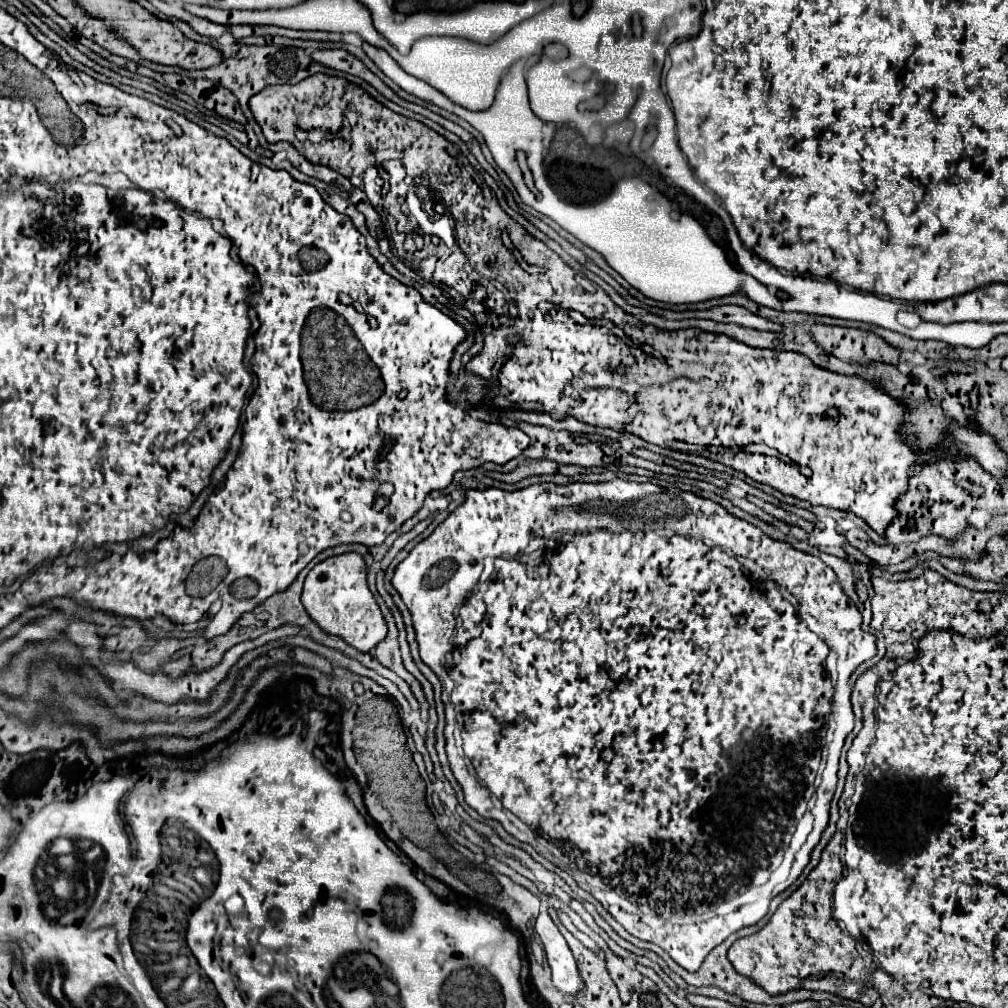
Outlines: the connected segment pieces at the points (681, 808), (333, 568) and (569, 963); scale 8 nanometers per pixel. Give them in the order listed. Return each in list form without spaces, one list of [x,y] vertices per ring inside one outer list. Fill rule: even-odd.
[[[615,478],[615,480],[611,480],[611,482],[601,482],[601,484],[579,484],[579,482],[575,482],[575,484],[567,484],[567,486],[557,486],[557,484],[535,484],[535,486],[527,486],[527,488],[523,488],[523,490],[515,490],[515,492],[507,492],[507,490],[499,490],[499,488],[485,488],[485,490],[467,490],[467,498],[465,498],[465,502],[463,502],[463,504],[461,504],[461,506],[459,506],[459,508],[455,508],[455,510],[453,510],[453,512],[451,512],[451,514],[449,514],[449,518],[447,518],[447,520],[445,520],[445,522],[441,522],[441,524],[439,524],[439,526],[437,526],[437,528],[435,528],[435,530],[433,530],[433,534],[431,534],[431,536],[429,536],[429,538],[425,538],[425,540],[421,540],[421,542],[419,542],[419,544],[417,544],[417,546],[415,546],[415,548],[413,548],[413,550],[411,550],[411,552],[409,552],[409,556],[407,556],[407,558],[405,558],[405,560],[403,560],[403,562],[401,562],[401,564],[399,564],[399,566],[397,566],[397,568],[395,568],[395,574],[393,574],[393,580],[391,580],[391,582],[393,582],[393,586],[395,586],[395,588],[397,588],[397,592],[399,592],[399,594],[401,594],[401,598],[403,598],[403,602],[405,602],[405,604],[407,604],[407,608],[409,608],[409,610],[411,610],[411,616],[413,616],[413,628],[415,628],[415,634],[417,634],[417,642],[419,642],[419,652],[421,652],[421,660],[423,660],[423,662],[425,662],[425,664],[427,664],[427,666],[429,666],[429,668],[431,668],[431,670],[433,670],[433,672],[435,672],[435,674],[437,674],[437,676],[439,676],[439,680],[441,680],[441,684],[443,684],[443,702],[445,702],[445,714],[447,714],[447,726],[445,726],[445,736],[447,736],[447,756],[449,756],[449,764],[451,764],[451,770],[453,770],[453,774],[455,774],[455,778],[457,778],[457,782],[459,782],[459,784],[461,784],[461,788],[463,788],[463,794],[465,794],[465,802],[467,802],[467,804],[469,804],[469,806],[471,806],[471,808],[475,808],[475,810],[477,810],[477,812],[479,812],[479,814],[481,814],[481,816],[483,816],[483,818],[495,818],[495,820],[499,820],[499,822],[501,822],[501,824],[503,824],[503,828],[505,828],[505,830],[507,830],[507,832],[509,832],[509,834],[513,834],[513,836],[515,836],[515,838],[519,838],[519,840],[521,840],[521,842],[529,842],[529,844],[533,844],[533,840],[537,840],[537,836],[541,836],[541,838],[543,838],[543,840],[539,840],[539,842],[541,842],[541,846],[545,846],[545,848],[547,848],[547,856],[545,856],[545,858],[547,858],[547,860],[549,860],[549,862],[553,862],[553,864],[555,864],[555,866],[559,866],[559,868],[561,868],[561,870],[565,870],[565,872],[567,872],[567,874],[571,874],[571,876],[573,876],[573,878],[575,878],[575,882],[577,882],[577,884],[579,884],[579,886],[581,886],[581,888],[583,888],[583,890],[587,890],[587,892],[591,892],[591,894],[593,894],[593,896],[594,896],[594,897],[595,897],[595,898],[596,898],[596,899],[597,899],[597,900],[598,900],[598,901],[599,901],[599,902],[600,902],[600,903],[601,903],[601,904],[602,904],[602,906],[603,906],[603,907],[604,907],[604,908],[605,908],[605,909],[606,909],[606,910],[607,910],[607,911],[608,911],[608,912],[609,912],[609,914],[611,914],[611,916],[613,916],[613,918],[615,918],[615,920],[617,920],[617,922],[619,922],[619,924],[621,924],[621,926],[623,926],[623,928],[625,928],[625,930],[627,930],[627,932],[629,932],[629,934],[633,934],[633,936],[635,936],[635,938],[639,938],[639,940],[642,940],[642,941],[648,941],[648,942],[652,942],[652,943],[655,943],[655,944],[657,944],[657,946],[661,946],[661,948],[663,948],[663,950],[665,950],[665,952],[669,952],[669,956],[671,956],[671,958],[673,958],[673,960],[675,960],[675,962],[677,962],[677,964],[679,964],[679,966],[683,966],[683,968],[685,968],[685,970],[689,970],[689,972],[695,972],[695,970],[697,970],[697,968],[699,968],[699,966],[701,966],[701,962],[703,962],[703,960],[705,960],[705,956],[707,956],[707,954],[709,954],[709,952],[711,952],[711,950],[713,950],[713,948],[715,948],[715,946],[719,946],[719,944],[721,944],[721,942],[723,942],[723,940],[725,940],[725,938],[727,938],[727,936],[729,936],[729,934],[733,934],[733,932],[737,932],[737,930],[739,930],[739,928],[745,928],[745,926],[751,926],[751,924],[755,924],[755,922],[757,922],[757,920],[761,920],[761,918],[763,918],[763,916],[765,916],[765,914],[767,914],[767,908],[769,908],[769,902],[771,902],[771,900],[773,900],[773,898],[775,898],[775,896],[777,896],[777,894],[779,894],[779,892],[773,892],[773,890],[771,890],[771,885],[772,885],[772,886],[774,886],[774,887],[775,887],[775,886],[777,886],[777,887],[779,887],[779,886],[781,886],[781,885],[782,885],[782,883],[784,883],[784,882],[785,882],[785,881],[787,881],[787,884],[785,884],[785,886],[789,886],[789,884],[791,884],[791,882],[793,882],[793,880],[795,880],[795,878],[797,878],[797,876],[799,876],[799,874],[801,874],[801,872],[803,872],[803,868],[805,868],[805,866],[807,866],[807,864],[809,864],[809,854],[811,854],[811,850],[813,850],[813,846],[817,846],[817,842],[819,842],[819,838],[821,838],[821,834],[823,834],[823,830],[825,830],[825,826],[827,826],[827,822],[829,822],[829,802],[831,802],[831,798],[833,798],[833,792],[835,792],[835,786],[837,786],[837,766],[839,766],[839,754],[841,754],[841,748],[843,748],[843,740],[845,740],[845,736],[847,736],[847,734],[849,734],[849,732],[851,732],[851,730],[853,730],[853,718],[855,718],[855,716],[853,716],[853,710],[851,710],[851,700],[849,700],[849,696],[851,696],[851,688],[849,688],[849,678],[851,678],[851,674],[853,674],[853,672],[855,672],[855,670],[857,670],[857,666],[859,666],[859,664],[863,664],[863,662],[865,662],[865,660],[869,660],[869,658],[873,658],[873,656],[875,656],[875,652],[877,652],[877,650],[875,650],[875,636],[873,636],[873,634],[867,634],[867,632],[863,632],[863,630],[861,630],[861,614],[859,614],[859,610],[857,610],[857,606],[855,606],[855,604],[853,604],[853,600],[849,600],[849,596],[845,596],[845,592],[843,592],[843,590],[841,590],[841,586],[839,586],[839,582],[837,582],[837,576],[835,576],[835,574],[833,574],[833,570],[831,570],[831,568],[829,568],[829,566],[825,566],[825,564],[823,564],[823,562],[821,562],[821,560],[819,560],[819,558],[815,558],[815,556],[811,556],[811,554],[805,554],[805,552],[799,552],[799,550],[795,550],[795,548],[791,548],[791,546],[789,546],[789,544],[787,544],[787,542],[779,542],[779,540],[773,540],[773,538],[769,538],[769,536],[765,536],[765,534],[763,534],[763,532],[761,532],[761,530],[759,530],[759,528],[755,528],[755,526],[753,526],[753,524],[749,524],[749,522],[745,522],[745,520],[739,520],[739,518],[735,518],[735,516],[731,516],[731,514],[729,514],[729,512],[727,512],[727,510],[723,510],[723,506],[721,506],[721,504],[717,504],[717,502],[711,502],[711,500],[705,500],[705,498],[699,498],[699,496],[695,496],[695,494],[691,494],[691,492],[681,492],[681,490],[677,490],[677,488],[661,488],[661,486],[657,486],[657,484],[651,484],[651,482],[649,482],[649,484],[639,484],[639,482],[625,482],[625,480],[619,480],[619,478]],[[591,528],[593,528],[593,530],[595,530],[595,532],[593,532],[593,534],[563,534],[563,536],[557,536],[557,538],[551,538],[551,540],[549,540],[549,542],[547,542],[547,544],[545,544],[545,548],[541,548],[541,550],[537,550],[537,552],[533,552],[533,554],[523,554],[523,556],[517,556],[517,554],[521,554],[521,552],[523,552],[523,550],[525,550],[525,548],[527,548],[527,544],[529,544],[529,540],[531,540],[531,538],[533,538],[533,536],[551,536],[551,534],[555,534],[555,532],[565,532],[565,530],[569,530],[569,532],[589,532],[589,530],[591,530]],[[487,556],[493,556],[493,558],[497,558],[497,560],[495,560],[495,572],[493,572],[493,576],[491,576],[491,578],[489,578],[489,582],[483,582],[483,584],[479,584],[479,576],[481,576],[481,564],[483,564],[483,560],[485,560],[485,558],[487,558]],[[451,650],[453,650],[453,656],[451,656],[451,662],[449,662],[449,674],[447,674],[447,668],[445,668],[445,658],[447,658],[447,654],[449,654],[449,652],[451,652]],[[831,651],[833,651],[833,652],[837,652],[837,686],[835,686],[835,694],[834,694],[834,686],[833,686],[833,684],[831,684],[831,683],[832,683],[832,681],[831,681],[831,678],[830,678],[830,677],[829,677],[829,674],[827,674],[827,668],[825,668],[825,658],[827,658],[827,654],[829,654],[829,653],[830,653],[830,652],[831,652]],[[829,712],[831,712],[831,714],[833,714],[833,718],[835,718],[835,724],[837,724],[837,726],[835,726],[835,734],[833,734],[833,742],[831,742],[831,744],[829,744],[829,748],[827,748],[827,752],[829,752],[829,754],[827,754],[827,764],[825,764],[825,770],[823,770],[823,774],[821,774],[821,784],[819,784],[819,788],[817,788],[817,802],[815,802],[815,806],[813,806],[813,810],[811,810],[811,814],[813,814],[813,815],[812,815],[812,817],[813,817],[813,820],[804,820],[804,817],[803,817],[803,820],[802,820],[802,819],[801,819],[801,816],[803,816],[803,814],[805,814],[805,810],[807,810],[807,802],[809,802],[809,798],[811,798],[811,796],[813,796],[813,792],[815,792],[815,786],[813,786],[813,780],[815,780],[815,774],[817,774],[817,768],[819,768],[819,760],[821,760],[821,748],[823,748],[823,740],[825,740],[825,732],[827,732],[827,729],[828,729],[828,721],[829,721]],[[477,779],[478,779],[478,780],[481,780],[481,782],[483,782],[483,784],[485,784],[485,786],[487,786],[487,788],[489,788],[489,790],[491,790],[491,792],[493,792],[493,794],[495,794],[495,796],[499,796],[499,798],[501,798],[501,802],[503,802],[503,808],[507,808],[507,810],[509,810],[509,812],[513,812],[513,814],[515,814],[515,816],[517,816],[517,818],[519,818],[519,820],[521,820],[521,822],[525,822],[525,824],[527,824],[527,826],[529,826],[529,828],[531,828],[531,830],[535,830],[535,832],[537,832],[537,834],[533,834],[533,832],[525,832],[525,830],[519,830],[519,828],[517,828],[517,826],[515,826],[515,824],[513,824],[513,822],[511,822],[511,818],[509,818],[509,816],[507,816],[507,812],[505,812],[505,810],[501,810],[501,808],[495,808],[495,804],[493,804],[493,802],[491,802],[491,796],[489,796],[489,790],[485,790],[485,786],[483,786],[483,784],[479,784],[479,782],[477,782]],[[787,846],[789,846],[789,855],[788,855],[788,857],[786,857],[786,856],[785,856],[785,857],[784,857],[784,859],[783,859],[783,861],[782,861],[782,863],[781,863],[781,864],[780,864],[780,866],[779,866],[779,862],[781,862],[781,856],[783,856],[783,852],[785,852],[785,850],[787,850]],[[771,870],[773,870],[773,871],[772,871],[772,873],[771,873],[771,876],[770,876],[770,878],[769,878],[769,879],[768,879],[768,880],[766,880],[766,879],[765,879],[765,872],[771,872]],[[649,916],[653,916],[653,918],[659,918],[659,920],[665,920],[665,922],[675,922],[675,918],[677,918],[677,916],[689,916],[689,918],[691,918],[691,922],[695,922],[695,924],[659,924],[659,926],[657,926],[657,928],[651,928],[651,926],[649,926],[649,924],[647,924],[647,922],[645,922],[645,920],[647,920],[647,918],[649,918]]]
[[[345,552],[331,556],[311,568],[303,586],[303,606],[329,634],[341,636],[361,652],[369,652],[387,634],[387,622],[367,584],[367,566],[361,554]]]
[[[543,910],[539,914],[535,930],[541,936],[541,942],[543,942],[549,966],[551,966],[551,974],[553,974],[551,978],[553,978],[555,988],[561,994],[579,996],[585,990],[585,982],[581,980],[581,974],[577,970],[577,962],[575,962],[563,934],[555,926],[555,922],[551,920],[547,910]]]

